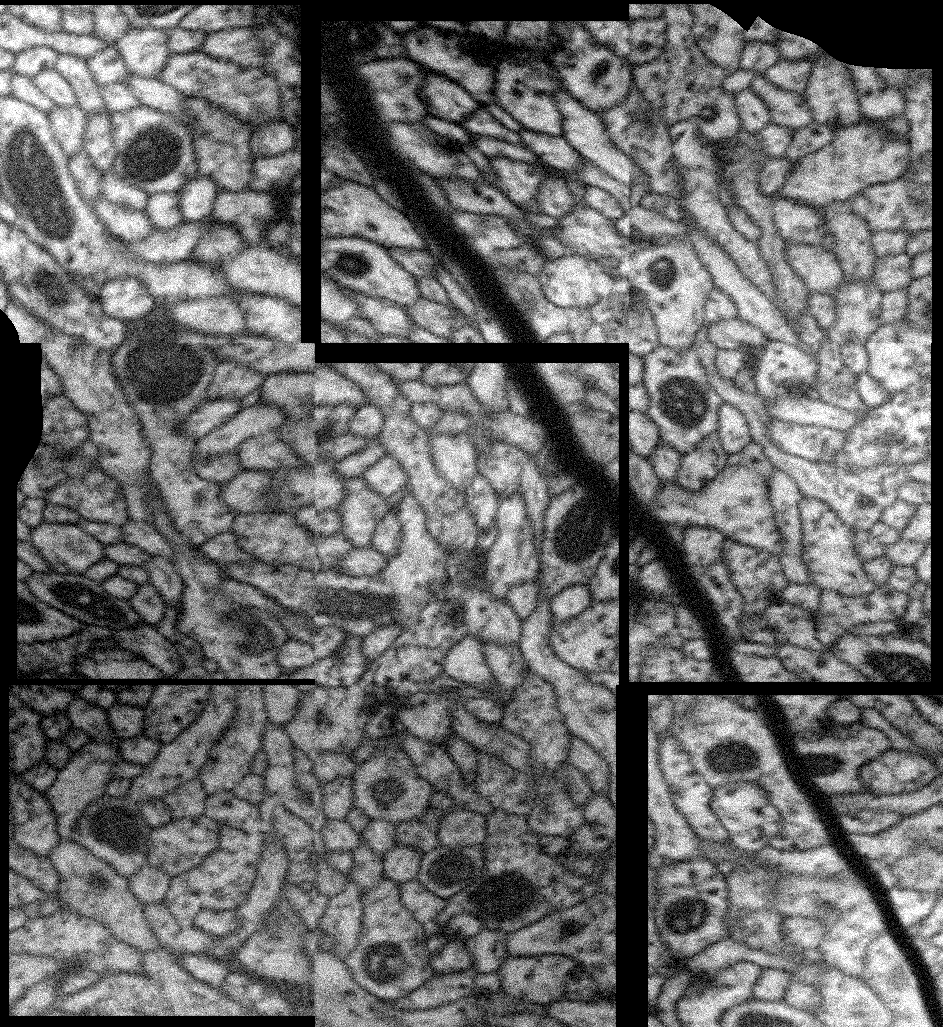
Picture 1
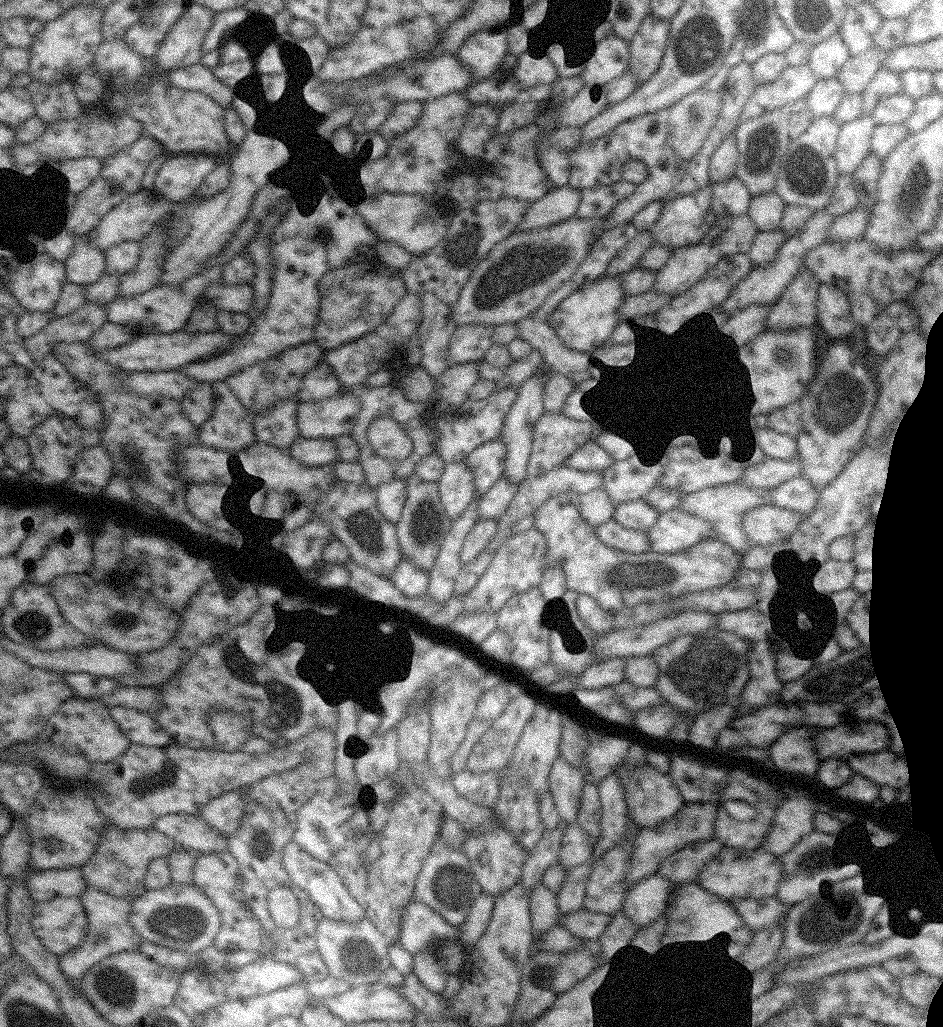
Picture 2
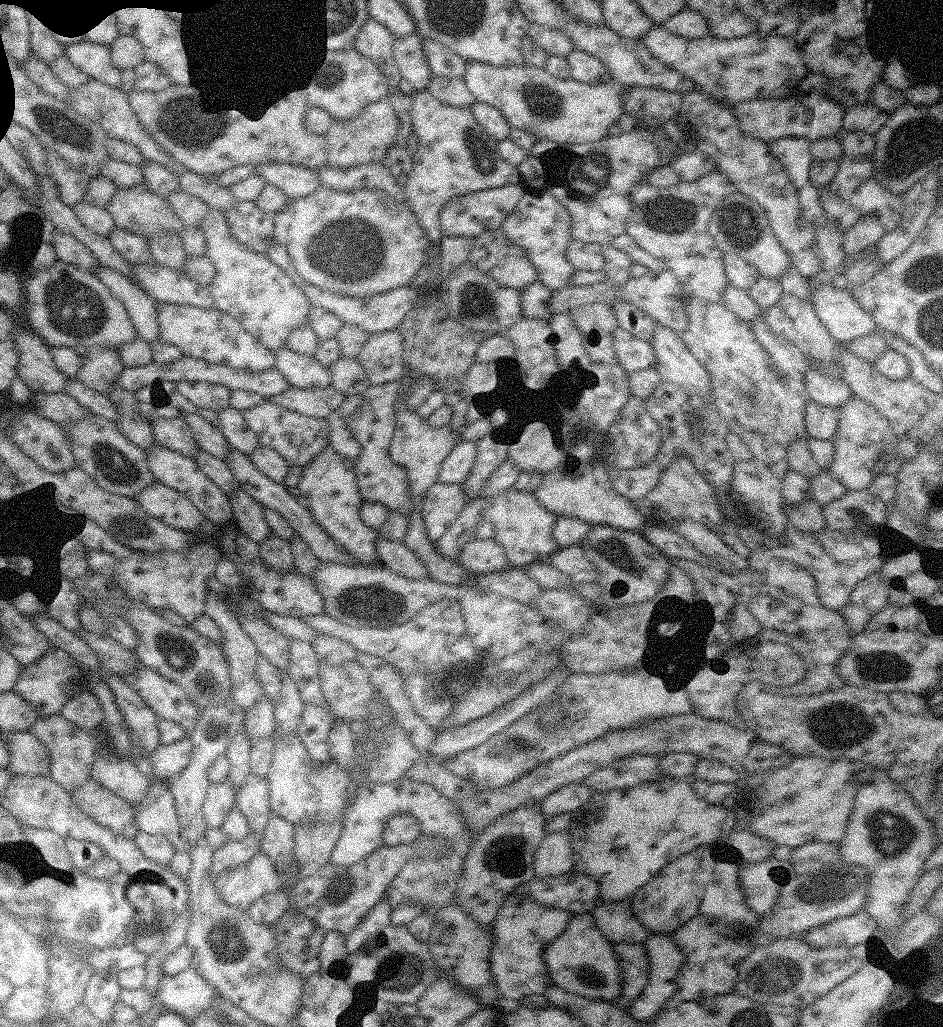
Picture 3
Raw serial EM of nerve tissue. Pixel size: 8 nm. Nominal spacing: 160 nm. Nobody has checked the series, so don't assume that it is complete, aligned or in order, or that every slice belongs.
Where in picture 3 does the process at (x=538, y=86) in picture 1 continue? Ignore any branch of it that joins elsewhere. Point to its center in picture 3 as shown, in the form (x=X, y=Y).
(x=442, y=62)

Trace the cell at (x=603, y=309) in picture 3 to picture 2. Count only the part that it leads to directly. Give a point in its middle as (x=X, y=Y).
(x=275, y=427)

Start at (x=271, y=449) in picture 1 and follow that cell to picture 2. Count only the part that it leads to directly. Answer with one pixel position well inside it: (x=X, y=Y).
(x=770, y=473)

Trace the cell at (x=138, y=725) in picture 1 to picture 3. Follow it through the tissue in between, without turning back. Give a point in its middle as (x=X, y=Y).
(x=49, y=685)

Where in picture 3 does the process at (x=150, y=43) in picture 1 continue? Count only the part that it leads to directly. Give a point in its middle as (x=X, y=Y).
(x=15, y=36)

